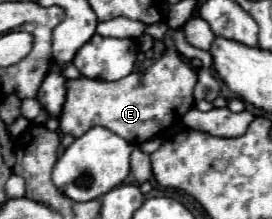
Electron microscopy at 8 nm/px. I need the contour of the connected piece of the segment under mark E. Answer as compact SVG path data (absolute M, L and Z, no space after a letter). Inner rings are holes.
M168 27L164 35L166 52L156 60L144 74L132 72L118 82L102 82L90 78L66 80L66 102L60 114L60 130L80 138L92 126L102 126L114 134L126 138L132 144L142 144L158 134L162 134L172 122L186 114L194 106L194 84L196 70L182 60L174 48L172 36L174 29Z

